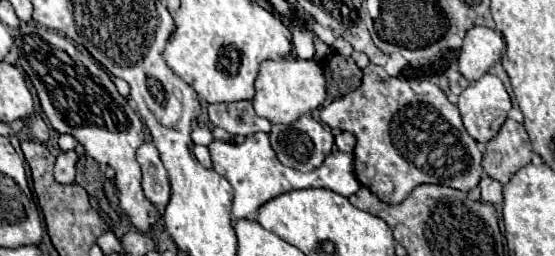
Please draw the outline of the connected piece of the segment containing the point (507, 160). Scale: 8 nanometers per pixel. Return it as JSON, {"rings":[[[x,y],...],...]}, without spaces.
{"rings":[[[508,119],[504,123],[504,141],[492,143],[492,151],[498,151],[498,155],[484,155],[484,171],[494,177],[500,183],[508,183],[510,177],[532,159],[532,145],[530,137],[522,123],[516,123]]]}

